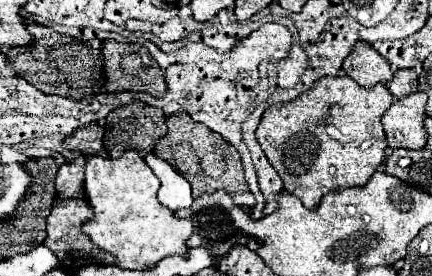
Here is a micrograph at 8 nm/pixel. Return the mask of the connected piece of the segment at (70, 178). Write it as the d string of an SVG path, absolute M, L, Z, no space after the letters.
M84 157L64 163L56 177L58 197L78 197L84 199Z

